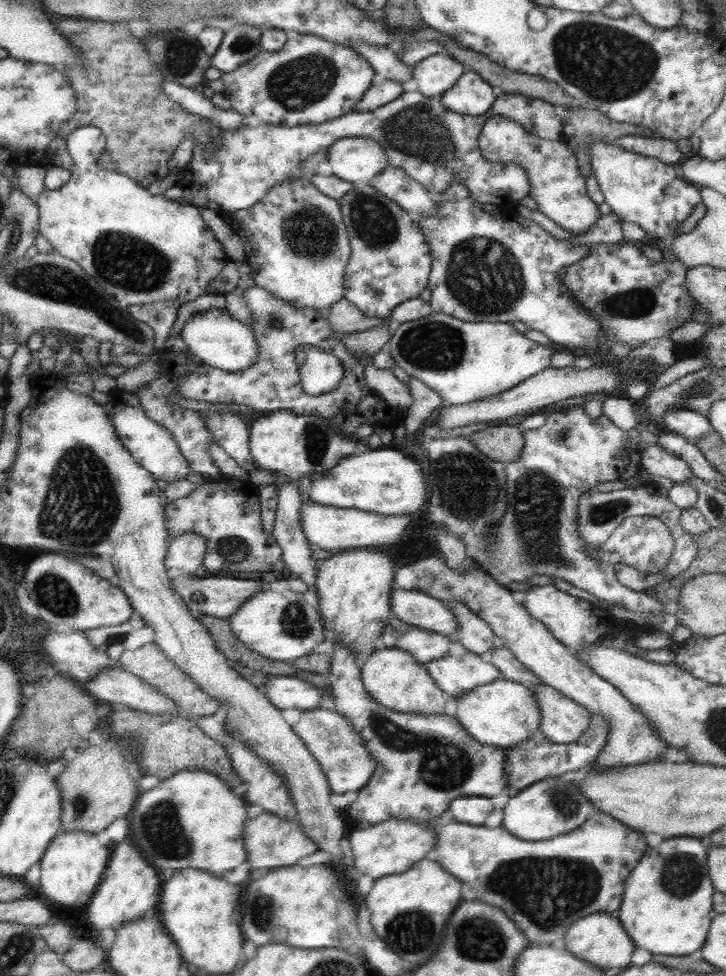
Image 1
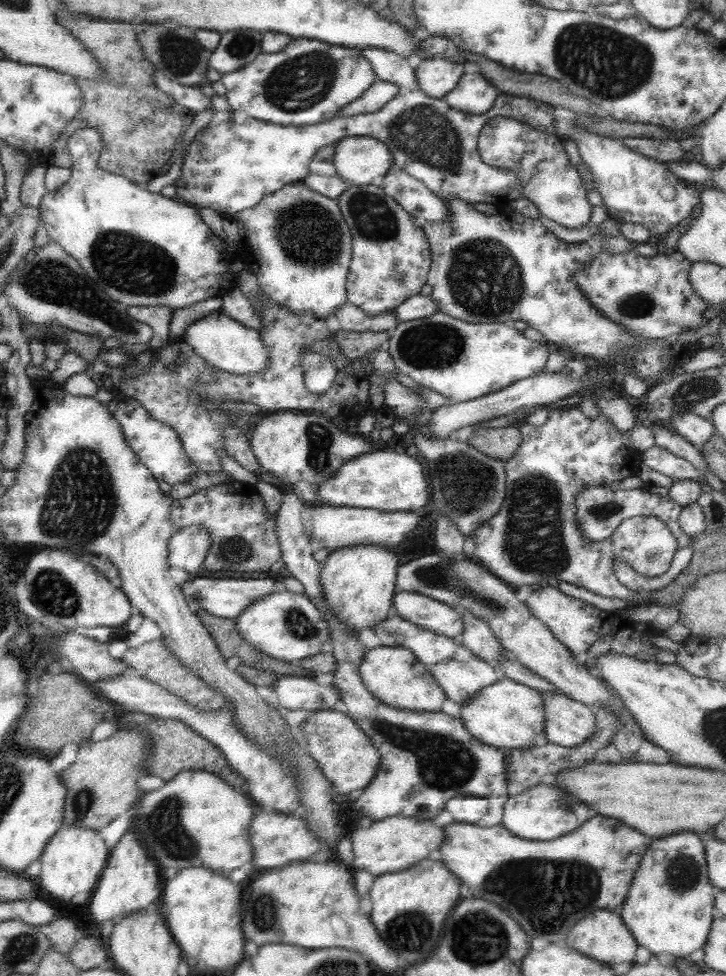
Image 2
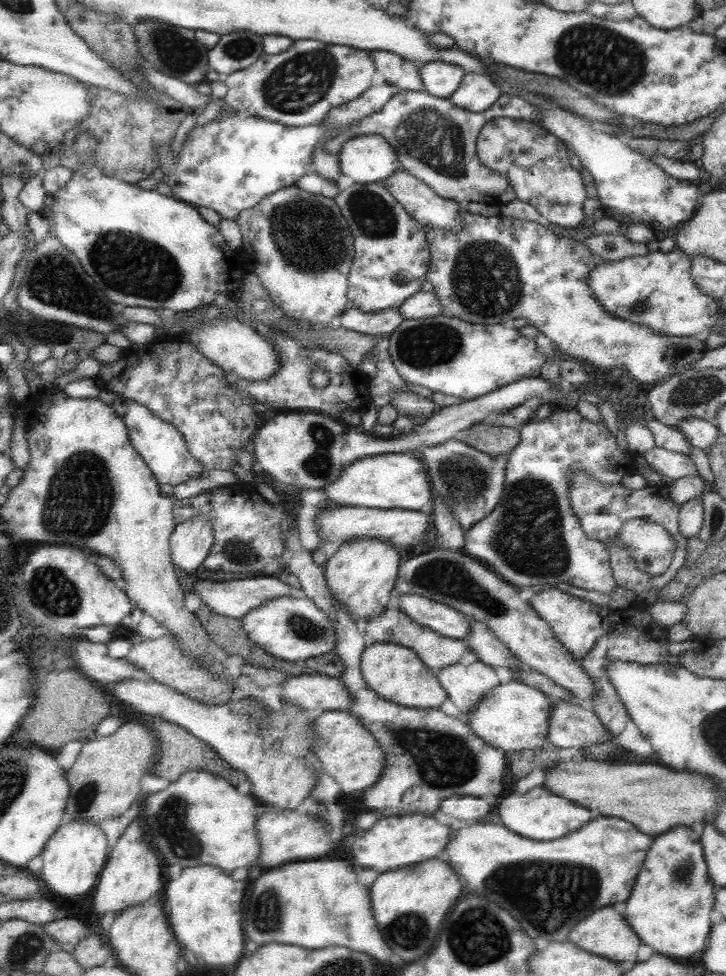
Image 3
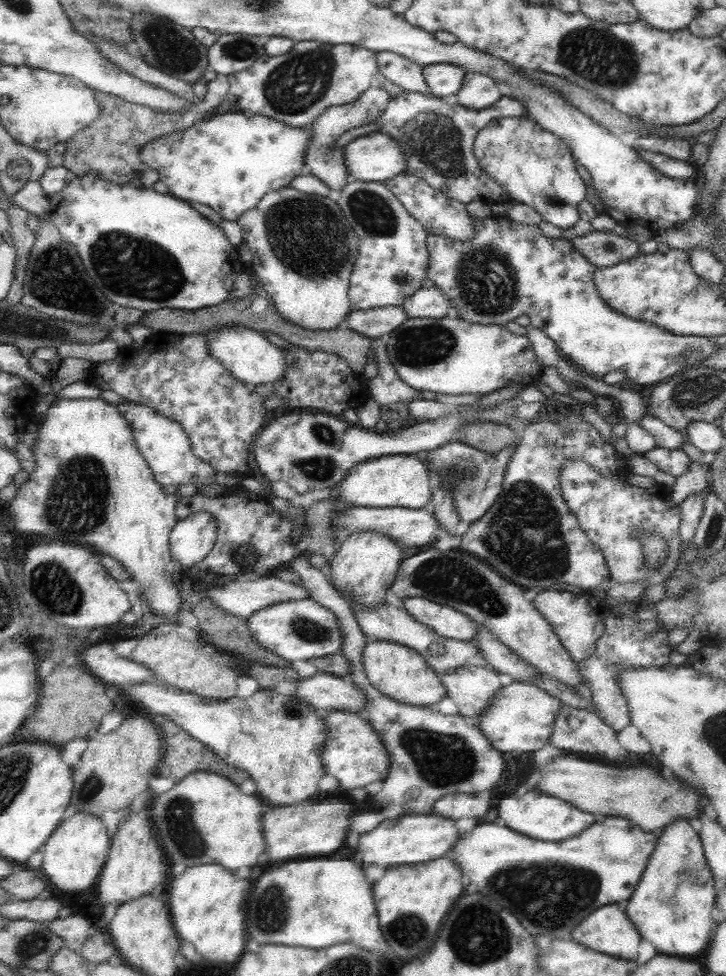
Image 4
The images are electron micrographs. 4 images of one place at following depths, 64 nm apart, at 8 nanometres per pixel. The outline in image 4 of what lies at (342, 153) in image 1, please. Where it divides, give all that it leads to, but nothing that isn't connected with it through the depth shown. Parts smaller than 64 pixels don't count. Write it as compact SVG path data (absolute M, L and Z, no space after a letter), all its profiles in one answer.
M369 134L349 142L345 148L347 184L391 180L407 170L401 146L389 134Z

